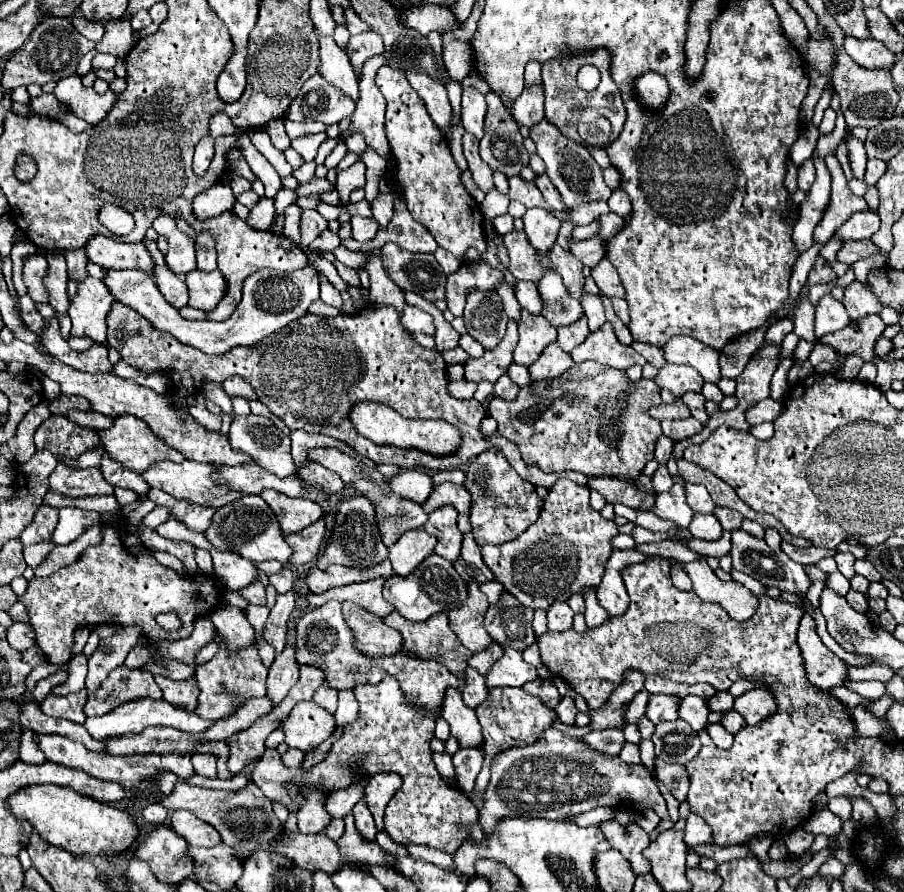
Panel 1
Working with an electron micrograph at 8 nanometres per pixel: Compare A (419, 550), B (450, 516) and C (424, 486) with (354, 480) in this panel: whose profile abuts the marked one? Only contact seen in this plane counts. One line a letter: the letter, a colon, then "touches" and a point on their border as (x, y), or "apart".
A: touches (402, 534)
B: touches (426, 520)
C: touches (401, 495)

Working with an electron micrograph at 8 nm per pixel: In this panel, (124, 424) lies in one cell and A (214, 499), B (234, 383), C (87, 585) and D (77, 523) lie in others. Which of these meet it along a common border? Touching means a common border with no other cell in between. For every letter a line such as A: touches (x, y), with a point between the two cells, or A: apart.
A: touches (162, 460)
B: apart
C: apart
D: apart

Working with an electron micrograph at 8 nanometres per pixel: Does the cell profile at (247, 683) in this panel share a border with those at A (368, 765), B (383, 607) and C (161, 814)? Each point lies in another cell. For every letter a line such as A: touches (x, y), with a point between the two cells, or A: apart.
A: apart
B: apart
C: apart

